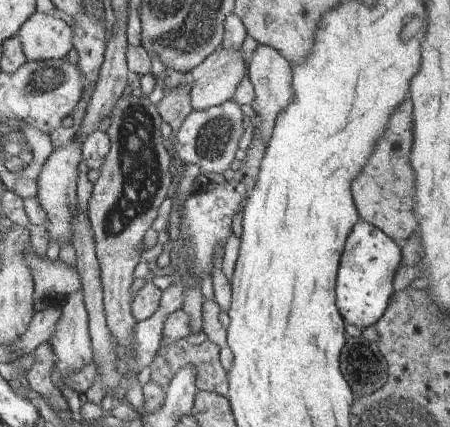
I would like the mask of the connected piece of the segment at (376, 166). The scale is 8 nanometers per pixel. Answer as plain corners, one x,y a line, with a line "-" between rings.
406,100
390,118
390,128
376,144
374,154
352,182
352,196
362,220
380,228
396,245
406,244
410,234
418,228
414,216
414,170
410,168
410,146
414,138
412,104

